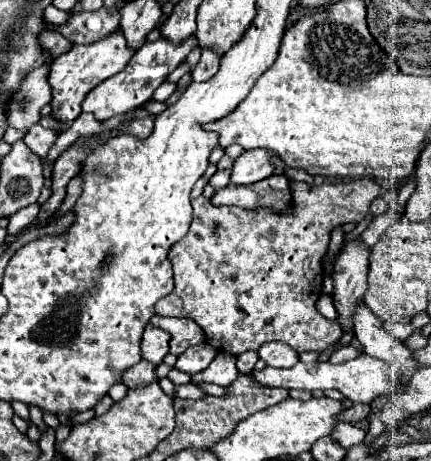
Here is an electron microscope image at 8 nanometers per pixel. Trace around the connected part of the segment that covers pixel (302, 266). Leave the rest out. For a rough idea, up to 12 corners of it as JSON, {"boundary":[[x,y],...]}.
{"boundary":[[374,179],[290,181],[290,213],[192,199],[174,291],[216,351],[330,349],[336,225]]}

